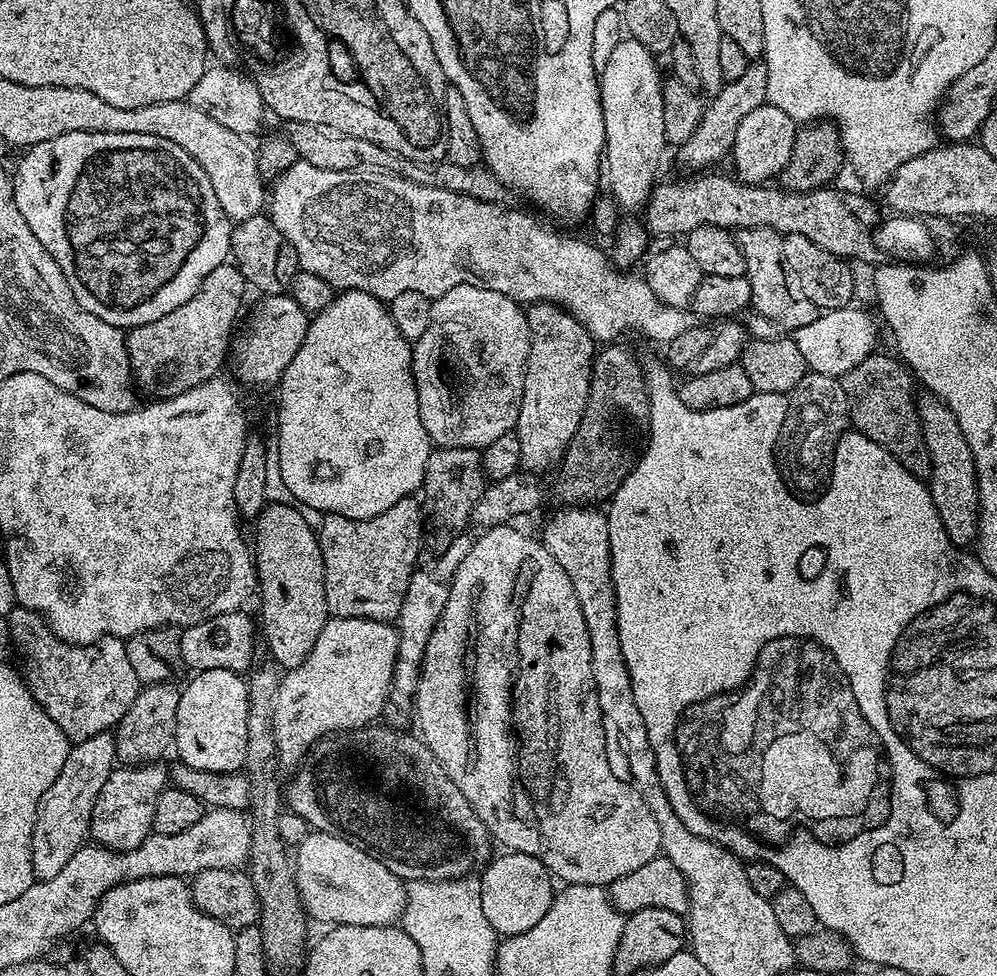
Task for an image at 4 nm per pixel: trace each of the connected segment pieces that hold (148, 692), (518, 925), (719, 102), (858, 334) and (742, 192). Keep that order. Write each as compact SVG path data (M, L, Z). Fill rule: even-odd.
M175 683L149 684L141 687L130 710L114 729L116 737L116 759L121 765L150 764L161 759L164 751L173 747L176 738L176 719L180 688Z
M507 851L493 857L478 878L482 912L491 928L501 937L513 936L530 930L552 905L556 890L554 880L544 863L533 855Z
M750 62L746 71L739 78L734 78L723 84L720 91L711 97L712 101L704 104L704 113L690 138L679 145L680 160L688 168L708 170L711 164L716 163L731 153L734 146L735 134L738 132L738 122L750 114L750 110L758 110L758 106L766 103L766 66L762 62Z
M857 306L830 308L821 311L807 326L795 329L794 339L802 358L806 358L809 369L818 374L843 378L858 362L873 355L876 348L876 324L868 312Z
M700 174L697 180L686 180L682 184L663 184L663 182L657 183L652 189L652 195L648 197L648 203L644 205L642 209L642 223L652 236L658 234L670 234L675 238L683 237L685 234L694 231L698 226L703 224L713 224L719 228L727 228L729 230L739 230L742 228L769 228L775 232L779 232L781 236L789 236L790 234L802 234L802 238L810 238L810 242L814 242L814 246L822 246L822 250L830 250L830 254L841 257L849 262L864 262L866 264L872 264L871 266L879 265L884 258L883 252L880 251L874 238L874 231L879 227L884 216L880 214L879 208L875 202L868 197L858 192L839 192L836 186L825 186L822 188L815 188L813 192L789 192L779 186L765 186L764 184L746 184L741 183L740 180L728 176L708 176L712 174Z

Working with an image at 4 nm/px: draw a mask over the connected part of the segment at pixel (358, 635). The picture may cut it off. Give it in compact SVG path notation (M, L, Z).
M332 616L328 619L326 626L322 626L322 634L318 634L318 642L314 642L314 650L306 654L306 662L283 673L278 694L272 699L272 725L276 739L276 754L281 765L285 764L289 770L295 769L307 757L317 740L337 732L369 727L375 721L372 719L383 713L394 678L394 662L398 658L399 641L399 632L386 620L341 616Z

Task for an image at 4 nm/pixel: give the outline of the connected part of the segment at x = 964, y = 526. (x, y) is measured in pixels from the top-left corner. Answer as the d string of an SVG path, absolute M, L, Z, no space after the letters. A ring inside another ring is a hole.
M921 395L917 399L916 409L920 415L922 438L930 454L932 475L926 483L932 491L932 501L942 518L942 526L950 542L957 548L967 549L975 541L976 530L980 526L980 491L976 481L974 454L966 442L966 434L962 434L962 426L958 426L958 418L939 396Z

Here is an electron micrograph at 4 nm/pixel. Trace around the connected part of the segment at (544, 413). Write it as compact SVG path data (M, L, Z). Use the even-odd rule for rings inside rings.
M530 304L527 305L526 315L530 350L524 371L522 406L518 410L518 422L514 431L522 446L521 469L532 474L541 474L547 468L555 469L561 463L568 443L574 438L582 422L588 405L588 391L592 385L592 361L598 351L598 344L582 326L582 322L578 322L578 318L574 318L559 304Z

